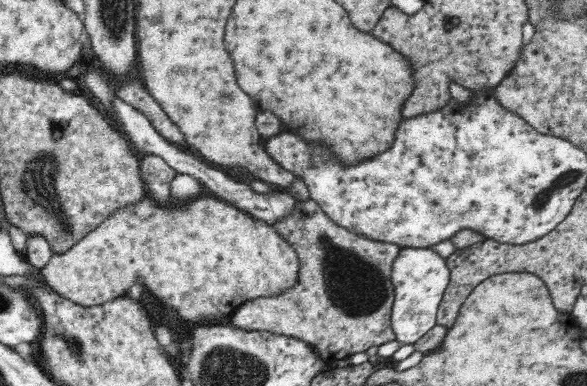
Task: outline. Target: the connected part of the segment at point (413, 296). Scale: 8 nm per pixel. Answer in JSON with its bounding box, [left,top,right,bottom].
[391,248,451,345]

